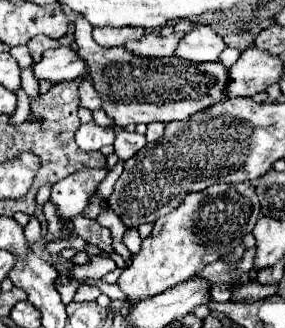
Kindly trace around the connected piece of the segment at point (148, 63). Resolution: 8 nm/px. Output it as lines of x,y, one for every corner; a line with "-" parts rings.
76,16
74,40
78,54
88,64
88,74
94,80
98,94
102,96
102,108
114,120
116,126
128,124
150,124
150,122
172,122
186,120
192,114
218,104
226,92
228,68
222,62
190,64
176,56
170,58
136,58
122,48
102,48
92,38
92,26
88,20

